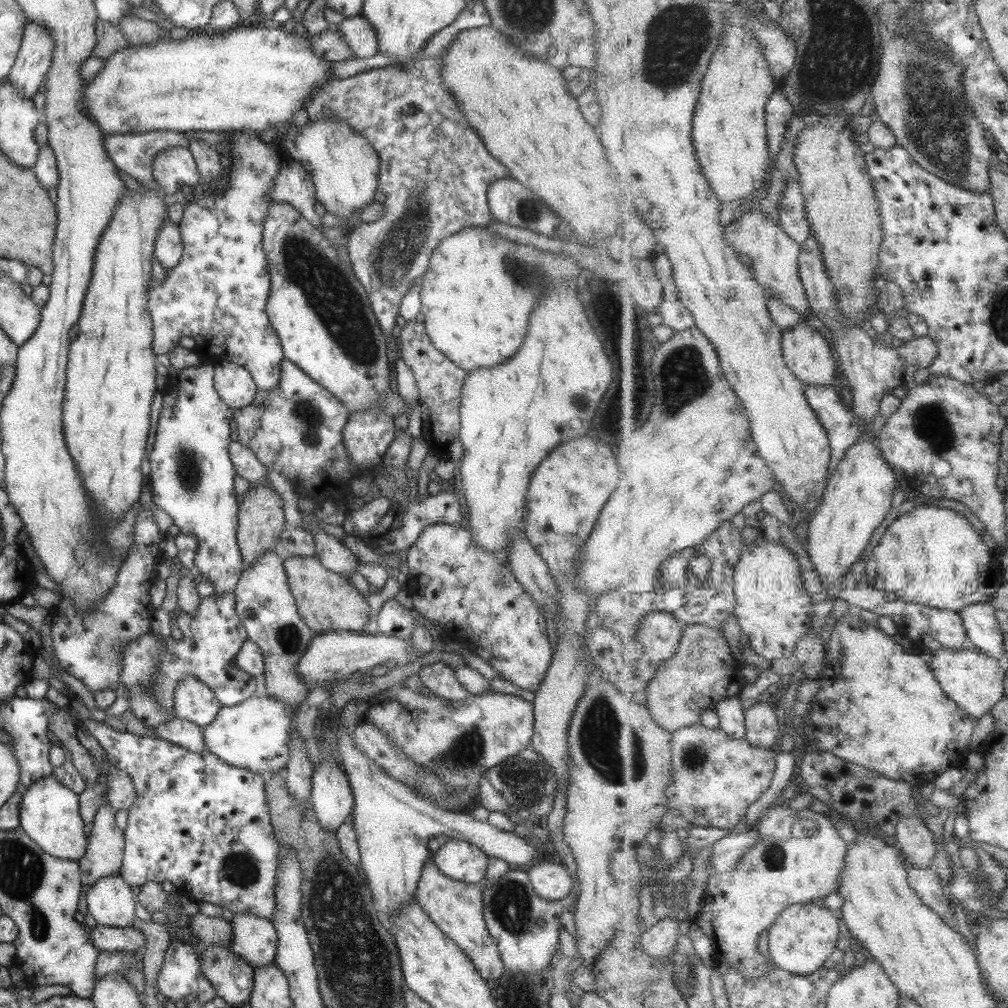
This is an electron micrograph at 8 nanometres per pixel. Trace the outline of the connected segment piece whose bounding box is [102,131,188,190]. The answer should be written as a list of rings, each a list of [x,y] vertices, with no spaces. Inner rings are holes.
[[[152,131],[131,135],[105,135],[102,145],[113,166],[129,174],[145,188],[158,188],[152,177],[152,159],[167,147],[187,147],[181,133]]]

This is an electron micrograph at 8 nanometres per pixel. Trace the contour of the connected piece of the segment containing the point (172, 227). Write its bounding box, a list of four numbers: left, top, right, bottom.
[154,217,181,270]

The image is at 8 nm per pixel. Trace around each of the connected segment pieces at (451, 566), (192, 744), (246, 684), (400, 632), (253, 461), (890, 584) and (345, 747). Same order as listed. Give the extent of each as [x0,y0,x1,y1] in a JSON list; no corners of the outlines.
[[405,523,552,693],[151,716,207,754],[151,592,255,712],[377,599,416,640],[228,440,269,484],[865,505,997,613],[333,714,538,929]]

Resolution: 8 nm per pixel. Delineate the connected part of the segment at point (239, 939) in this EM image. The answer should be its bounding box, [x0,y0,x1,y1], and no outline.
[228,912,276,971]

